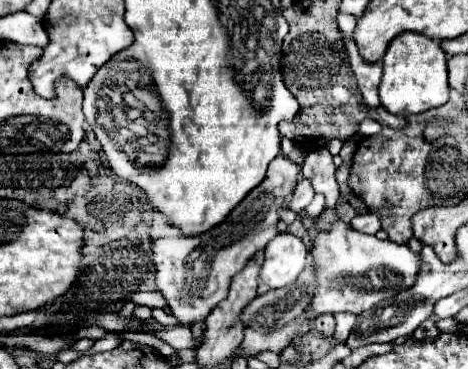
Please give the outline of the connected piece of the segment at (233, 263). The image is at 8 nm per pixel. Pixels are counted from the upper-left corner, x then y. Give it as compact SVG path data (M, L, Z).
M277 156L267 170L265 180L229 214L229 218L197 238L153 238L153 262L155 262L155 286L165 296L171 314L177 318L177 326L203 324L207 314L227 298L231 280L243 270L249 258L277 234L277 208L285 204L285 196L293 192L301 168Z

